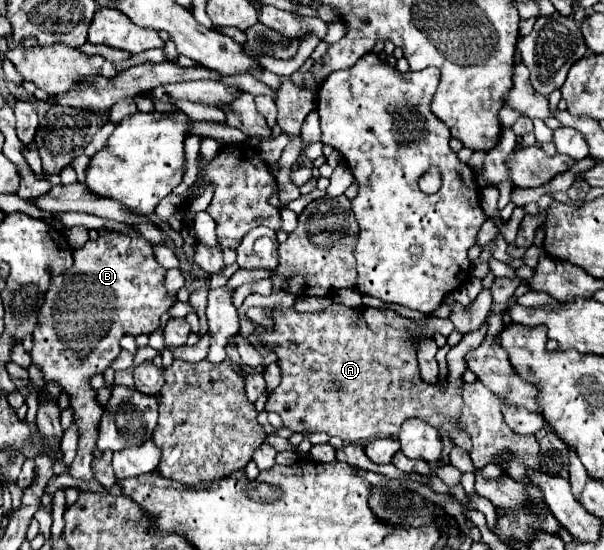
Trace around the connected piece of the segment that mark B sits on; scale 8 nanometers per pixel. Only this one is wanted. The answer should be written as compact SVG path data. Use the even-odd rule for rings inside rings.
M110 232L100 236L96 242L86 242L80 250L74 250L74 266L66 270L62 276L56 276L46 292L46 300L38 314L38 326L34 328L34 348L30 352L32 364L40 368L44 382L60 384L62 392L70 396L70 408L74 410L74 424L78 426L78 450L76 458L68 468L68 474L78 480L92 480L92 460L94 448L98 440L98 424L102 420L104 406L98 404L96 390L88 384L92 376L110 368L110 364L120 354L120 338L122 336L138 336L152 334L160 326L160 316L176 302L176 298L168 298L162 280L166 268L162 268L152 254L150 244L144 238L132 238L118 232Z

